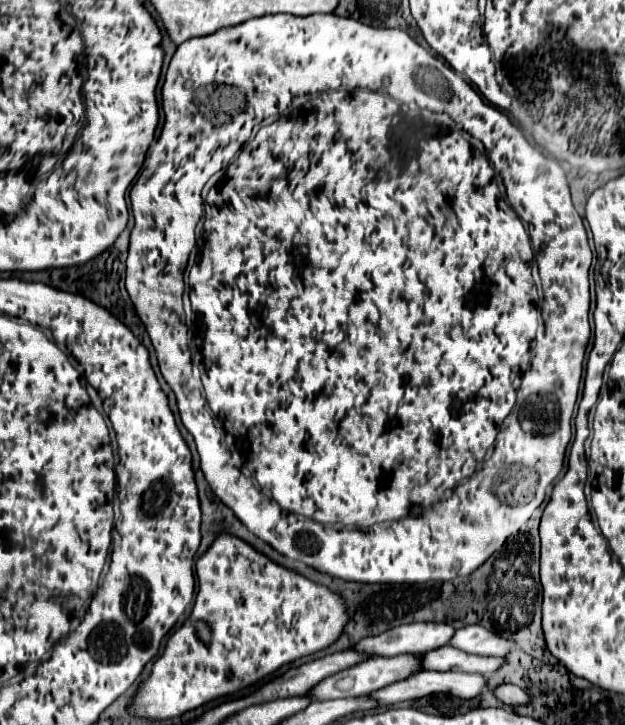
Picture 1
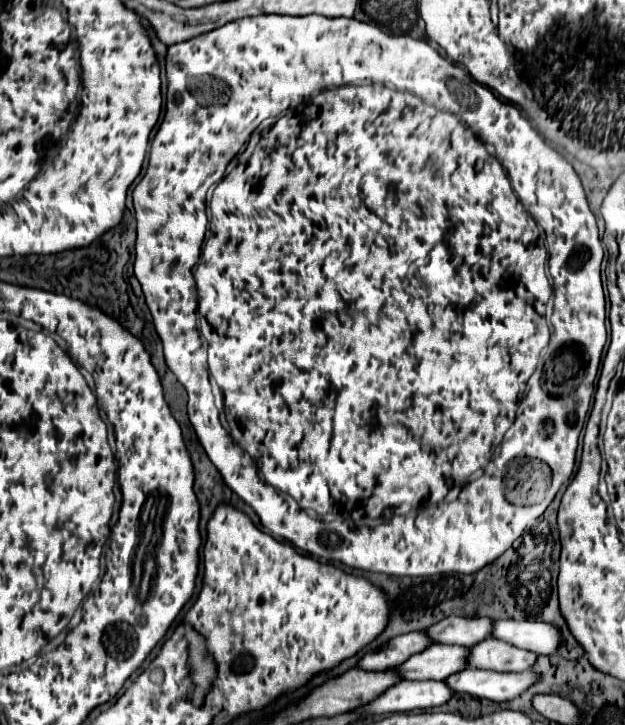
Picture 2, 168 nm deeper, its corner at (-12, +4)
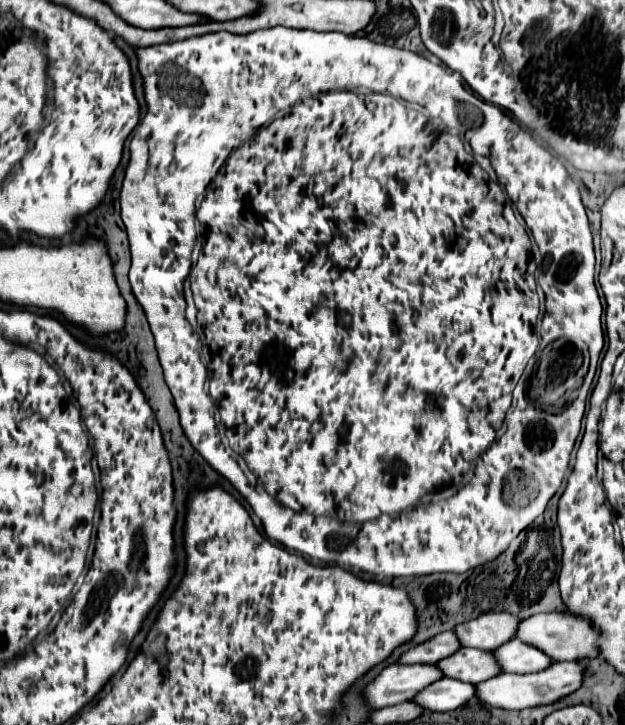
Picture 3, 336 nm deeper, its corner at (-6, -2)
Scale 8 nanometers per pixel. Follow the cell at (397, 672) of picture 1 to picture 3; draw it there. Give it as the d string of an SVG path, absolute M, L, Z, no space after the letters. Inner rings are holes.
M460 649L448 659L442 659L438 663L442 673L446 677L466 681L466 683L482 683L494 675L500 675L502 669L498 667L498 661L490 651L482 649Z

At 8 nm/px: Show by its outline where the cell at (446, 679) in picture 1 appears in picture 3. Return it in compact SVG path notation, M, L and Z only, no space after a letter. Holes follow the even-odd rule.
M556 661L548 669L528 675L514 675L514 673L502 673L498 677L492 677L484 683L476 685L476 695L484 703L500 709L530 709L538 705L552 705L560 701L562 697L568 697L576 689L580 689L582 679L586 673L586 661Z

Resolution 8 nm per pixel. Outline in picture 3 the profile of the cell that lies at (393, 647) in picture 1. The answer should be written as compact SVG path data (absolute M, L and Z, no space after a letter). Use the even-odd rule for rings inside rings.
M486 613L486 615L480 615L478 619L472 619L468 623L462 623L454 629L454 633L458 635L462 647L476 647L476 649L482 649L482 651L496 651L502 643L510 641L516 631L518 631L518 617L516 615L510 615L510 613Z

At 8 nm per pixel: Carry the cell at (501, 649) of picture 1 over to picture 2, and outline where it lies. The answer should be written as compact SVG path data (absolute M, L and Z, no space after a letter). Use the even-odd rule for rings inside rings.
M494 621L490 635L538 655L552 655L560 645L558 629L542 621Z

